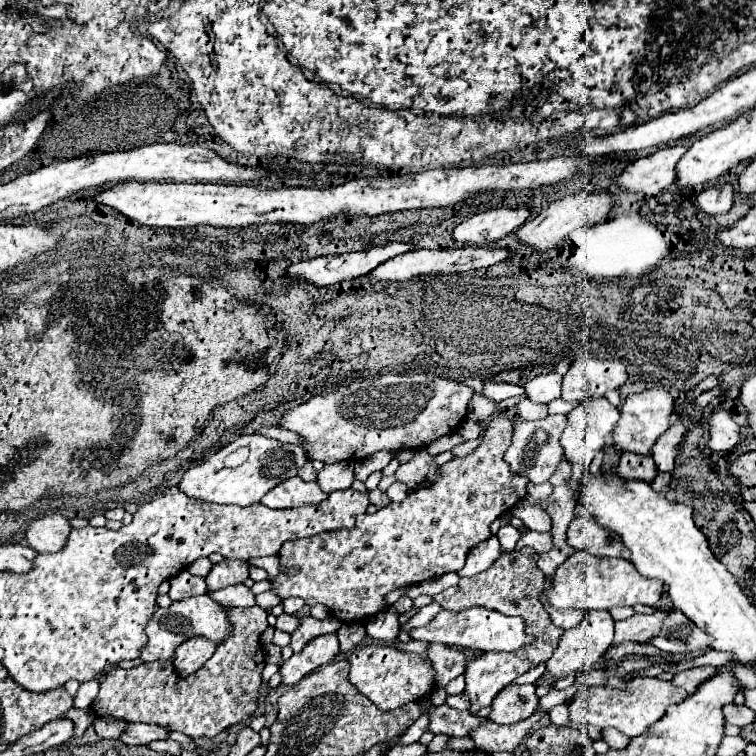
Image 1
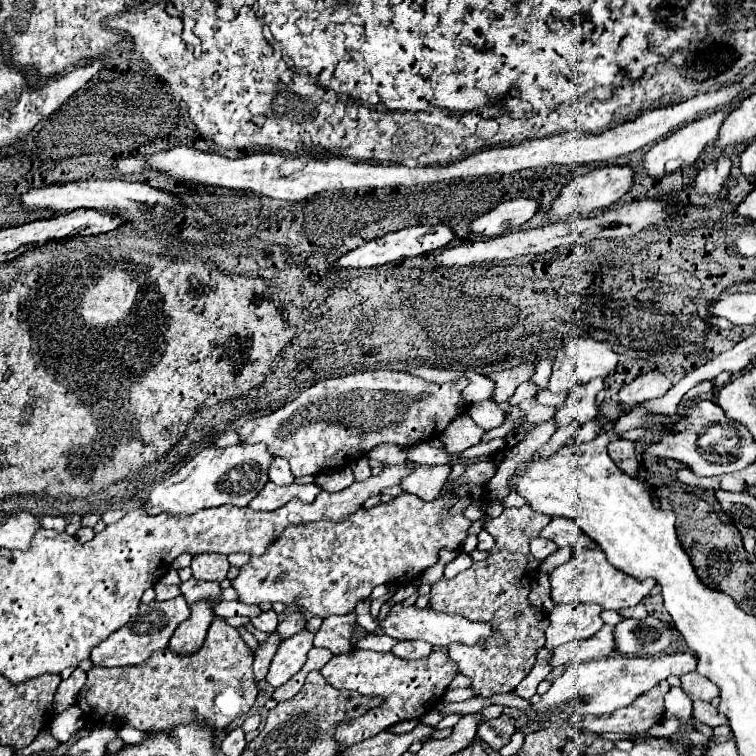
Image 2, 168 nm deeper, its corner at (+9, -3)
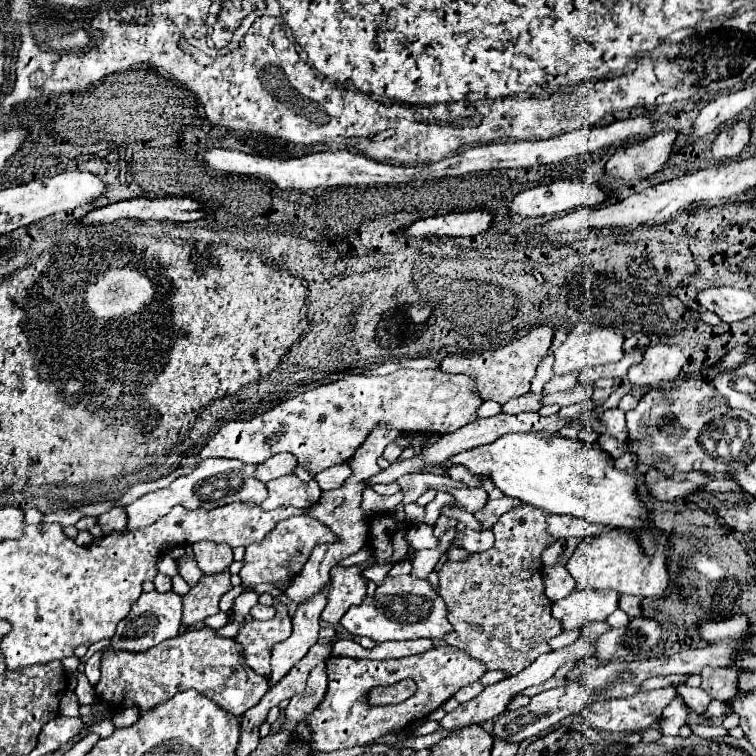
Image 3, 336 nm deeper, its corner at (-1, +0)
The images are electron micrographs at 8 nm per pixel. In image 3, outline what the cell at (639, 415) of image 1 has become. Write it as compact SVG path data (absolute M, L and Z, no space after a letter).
M668 344L648 346L642 362L634 364L628 370L628 380L634 386L662 388L678 378L684 362L686 358L682 350L678 350L676 346L668 346Z

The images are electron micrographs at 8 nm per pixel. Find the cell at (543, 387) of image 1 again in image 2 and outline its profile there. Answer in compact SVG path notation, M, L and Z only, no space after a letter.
M544 359L536 365L536 371L530 379L530 383L534 383L538 387L538 391L544 391L548 387L548 379L550 379L550 373L552 373L552 361L550 359Z

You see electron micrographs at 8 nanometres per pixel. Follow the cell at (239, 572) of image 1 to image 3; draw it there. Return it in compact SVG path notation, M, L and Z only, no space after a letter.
M198 542L192 544L194 560L204 574L220 574L232 564L232 548L228 544L216 542Z

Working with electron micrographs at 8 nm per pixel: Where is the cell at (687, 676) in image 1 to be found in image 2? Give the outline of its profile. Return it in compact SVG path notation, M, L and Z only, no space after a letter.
M690 671L690 673L686 673L686 675L682 675L680 677L680 681L682 681L682 689L690 695L690 699L700 699L700 701L712 701L714 697L718 697L718 687L712 683L712 681L708 681L708 679L704 679L700 673L696 673L696 671Z

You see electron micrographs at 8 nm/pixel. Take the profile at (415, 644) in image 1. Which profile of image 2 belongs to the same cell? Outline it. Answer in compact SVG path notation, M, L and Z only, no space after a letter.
M368 635L356 643L358 649L372 649L372 651L390 651L398 641L388 635Z

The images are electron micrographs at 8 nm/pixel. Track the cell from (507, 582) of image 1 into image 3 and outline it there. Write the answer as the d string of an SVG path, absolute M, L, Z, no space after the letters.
M518 504L510 512L502 514L492 532L496 540L490 550L470 554L460 562L448 560L438 572L440 584L436 592L446 602L448 620L454 626L454 632L446 634L442 640L468 652L472 658L478 658L488 666L488 670L504 670L514 676L530 666L540 654L550 652L548 640L558 636L562 630L562 624L558 624L558 620L554 620L550 614L552 604L544 596L542 582L542 552L554 544L556 538L546 530L546 514L540 508L528 504Z

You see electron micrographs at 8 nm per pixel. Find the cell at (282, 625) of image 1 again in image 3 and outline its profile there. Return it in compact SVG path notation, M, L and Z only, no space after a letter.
M256 604L252 610L250 610L250 616L252 618L258 618L258 620L270 620L274 616L274 606L262 606L262 604Z

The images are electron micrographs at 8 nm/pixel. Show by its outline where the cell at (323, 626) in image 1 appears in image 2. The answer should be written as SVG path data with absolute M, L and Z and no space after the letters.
M292 613L278 625L276 633L280 639L288 639L288 637L304 631L304 627L306 627L306 617L302 613Z

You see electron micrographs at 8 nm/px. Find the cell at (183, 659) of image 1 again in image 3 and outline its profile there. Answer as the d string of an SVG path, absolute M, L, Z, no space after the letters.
M222 572L220 576L202 576L196 586L184 596L184 616L182 624L186 626L200 626L204 618L216 614L220 598L232 588L230 572Z

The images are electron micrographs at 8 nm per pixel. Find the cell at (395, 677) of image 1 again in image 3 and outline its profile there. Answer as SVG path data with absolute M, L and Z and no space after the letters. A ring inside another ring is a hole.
M440 644L432 650L416 656L396 658L396 660L358 660L358 658L334 658L326 660L328 672L328 692L318 708L306 716L306 726L310 730L312 752L332 752L342 748L364 746L394 728L404 728L410 722L424 720L430 712L440 708L448 698L452 698L460 688L478 682L486 672L486 664L472 658L470 654ZM404 678L412 678L418 686L416 694L400 704L372 706L368 704L368 692L376 686L390 686Z

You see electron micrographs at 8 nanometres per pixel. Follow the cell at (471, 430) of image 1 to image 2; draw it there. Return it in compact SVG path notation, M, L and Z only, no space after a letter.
M484 401L480 405L470 405L468 413L474 419L474 423L478 427L482 427L484 431L490 431L490 429L504 423L504 411L494 401Z

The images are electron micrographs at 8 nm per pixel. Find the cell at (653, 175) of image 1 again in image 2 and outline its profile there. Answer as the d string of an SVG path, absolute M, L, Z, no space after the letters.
M726 109L726 111L716 111L716 113L708 115L708 117L696 119L696 121L692 121L692 123L680 127L678 131L674 131L670 137L666 137L664 141L660 141L658 145L654 145L654 147L644 155L644 159L642 159L642 163L644 163L644 175L650 177L650 179L658 179L658 177L664 177L664 175L670 175L670 173L678 173L678 171L686 169L686 167L690 167L690 165L700 157L702 149L704 149L710 141L714 141L716 133L718 133L718 129L720 129L720 125L722 125L722 121L724 121L724 115L726 115L728 111L730 111L730 109Z

